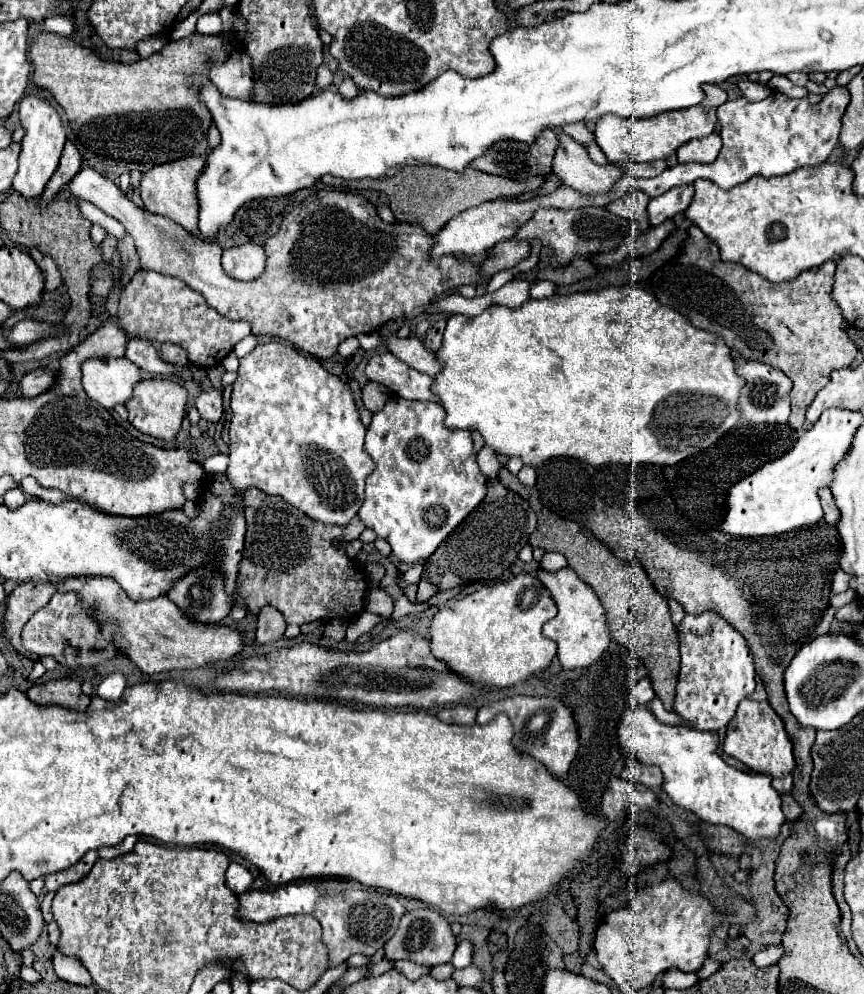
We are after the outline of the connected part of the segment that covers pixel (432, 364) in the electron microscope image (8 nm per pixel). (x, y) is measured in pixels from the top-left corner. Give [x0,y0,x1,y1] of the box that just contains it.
[381,334,441,376]

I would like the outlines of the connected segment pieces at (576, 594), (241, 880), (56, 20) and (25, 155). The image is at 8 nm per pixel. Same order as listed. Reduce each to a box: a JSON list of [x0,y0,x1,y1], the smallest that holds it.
[[535,566,613,670],[225,862,253,894],[44,15,75,37],[13,96,67,198]]

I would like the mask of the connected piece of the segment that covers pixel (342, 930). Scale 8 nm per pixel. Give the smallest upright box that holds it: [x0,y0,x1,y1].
[313,890,405,966]

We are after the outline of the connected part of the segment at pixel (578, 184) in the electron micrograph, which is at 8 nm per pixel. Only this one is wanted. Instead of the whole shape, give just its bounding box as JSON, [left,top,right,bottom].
[553,132,623,194]

